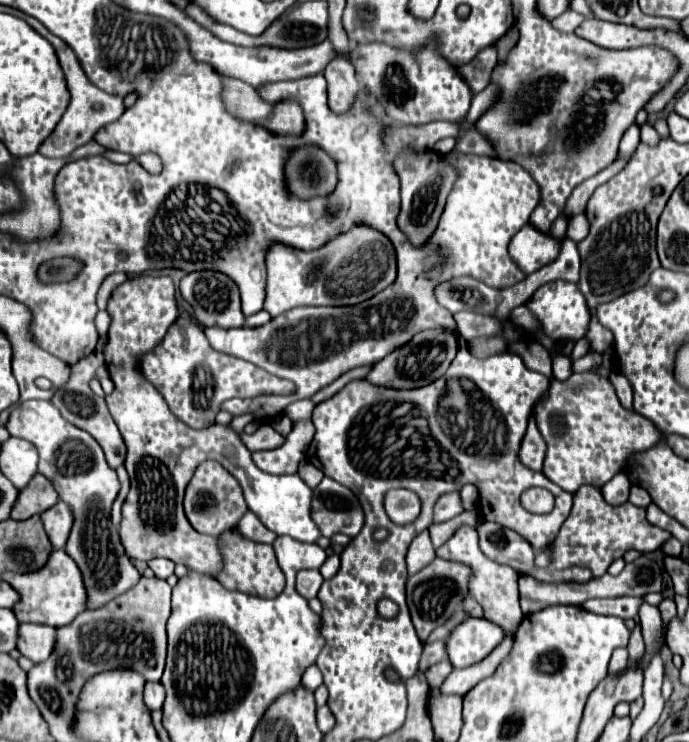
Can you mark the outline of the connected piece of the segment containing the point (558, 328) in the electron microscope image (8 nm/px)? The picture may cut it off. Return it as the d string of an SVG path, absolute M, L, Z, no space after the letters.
M562 280L544 284L542 288L538 288L538 292L530 298L530 302L526 306L538 316L538 320L542 322L544 332L554 340L566 340L566 338L578 340L588 330L591 314L588 306L586 306L586 300L580 294L576 284L562 282Z

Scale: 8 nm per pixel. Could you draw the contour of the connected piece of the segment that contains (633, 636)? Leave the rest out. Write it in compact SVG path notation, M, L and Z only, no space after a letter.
M634 628L630 632L630 642L628 642L628 652L630 652L630 664L638 664L644 656L644 638L642 638L642 630Z

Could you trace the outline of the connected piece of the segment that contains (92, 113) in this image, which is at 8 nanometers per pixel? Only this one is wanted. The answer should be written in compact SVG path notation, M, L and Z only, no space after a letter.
M32 18L32 22L28 22L38 34L42 34L56 50L56 56L60 60L60 66L66 74L66 82L68 82L68 90L72 94L72 100L70 100L70 106L68 110L64 112L62 120L58 122L58 126L54 128L54 132L40 144L38 152L42 156L48 156L48 158L64 158L64 156L70 156L70 152L76 150L76 146L82 146L86 142L90 142L94 138L94 134L104 126L104 124L110 124L114 122L122 112L124 112L124 104L122 104L122 98L120 96L114 96L114 94L106 94L102 92L100 88L96 88L94 84L90 84L86 80L86 74L74 54L74 50L64 42L60 40L58 36L54 36L48 28L44 28L42 22L38 22L36 18Z

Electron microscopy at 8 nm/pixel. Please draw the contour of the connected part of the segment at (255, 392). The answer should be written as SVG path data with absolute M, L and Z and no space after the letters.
M178 306L180 314L176 318L176 322L170 326L166 338L158 344L156 350L152 350L150 354L142 356L140 360L140 368L142 368L142 374L156 386L156 390L164 396L164 400L168 402L170 410L184 422L188 424L190 428L200 428L200 426L210 426L214 424L214 418L216 414L220 412L220 404L228 398L256 398L256 396L262 396L262 394L292 394L294 392L294 384L288 382L288 380L280 380L268 372L264 372L262 368L256 368L254 364L246 362L246 360L240 360L240 358L234 358L234 356L228 356L228 354L220 354L216 352L206 336L204 336L204 330L200 324L196 324L192 320L192 316L182 308Z

